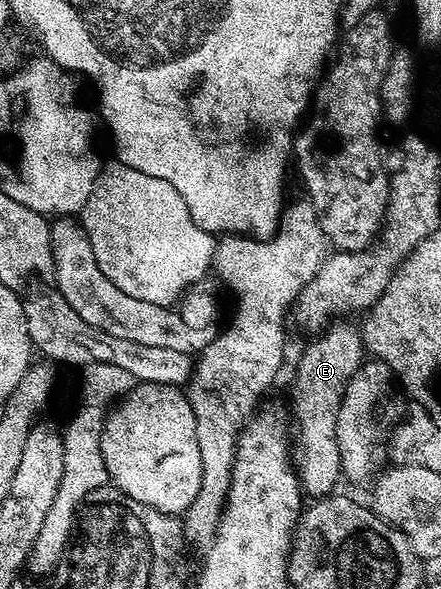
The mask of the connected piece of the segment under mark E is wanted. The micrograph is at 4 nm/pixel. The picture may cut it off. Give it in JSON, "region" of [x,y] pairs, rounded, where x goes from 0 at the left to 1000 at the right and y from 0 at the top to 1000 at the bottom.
{"region":[[[766,542],[755,548],[739,552],[737,557],[719,567],[721,579],[712,579],[694,594],[685,599],[685,608],[676,613],[676,635],[667,640],[667,655],[658,660],[658,681],[653,679],[653,694],[662,703],[664,720],[671,723],[671,761],[662,769],[662,781],[671,791],[671,801],[676,806],[676,818],[685,823],[687,839],[701,840],[712,847],[728,847],[741,840],[755,839],[760,835],[757,822],[764,820],[766,810],[778,808],[776,800],[776,781],[771,779],[771,759],[762,752],[762,711],[771,705],[771,684],[776,683],[776,672],[780,664],[789,657],[789,650],[807,637],[807,630],[819,623],[825,611],[825,591],[821,582],[821,567],[816,564],[814,553],[810,550],[800,552],[794,542]]]}

